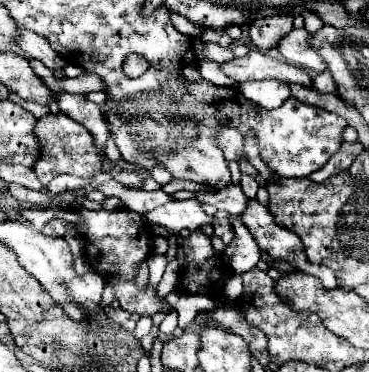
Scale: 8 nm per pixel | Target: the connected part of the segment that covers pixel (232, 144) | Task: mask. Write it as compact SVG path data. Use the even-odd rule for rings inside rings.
M223 127L223 131L219 133L219 149L223 151L223 157L227 161L239 161L243 153L243 135L239 131L235 131L235 127Z

